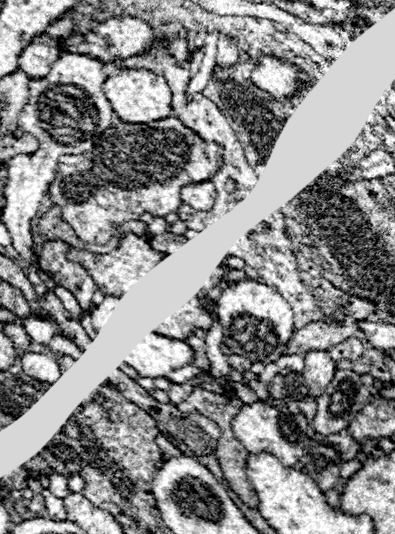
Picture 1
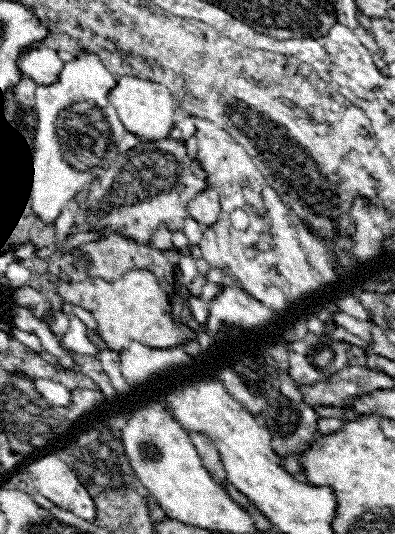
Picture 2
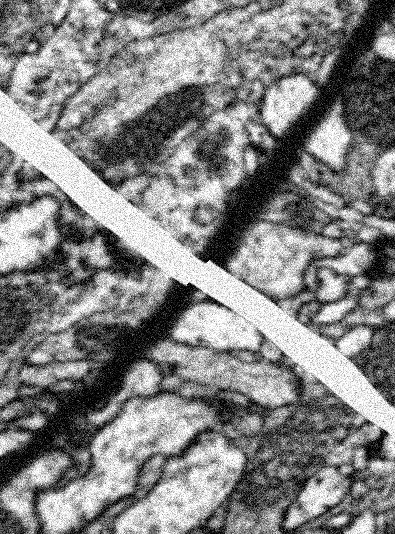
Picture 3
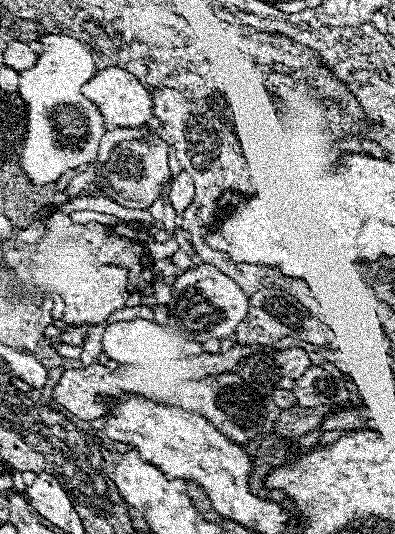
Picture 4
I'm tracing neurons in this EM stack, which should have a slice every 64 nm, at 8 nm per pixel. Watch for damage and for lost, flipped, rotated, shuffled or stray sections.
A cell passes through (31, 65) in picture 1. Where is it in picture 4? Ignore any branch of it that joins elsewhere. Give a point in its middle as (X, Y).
(18, 55)

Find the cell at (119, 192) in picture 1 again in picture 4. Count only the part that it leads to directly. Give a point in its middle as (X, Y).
(135, 175)

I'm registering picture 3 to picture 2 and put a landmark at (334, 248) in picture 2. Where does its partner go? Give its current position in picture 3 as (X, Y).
(74, 245)

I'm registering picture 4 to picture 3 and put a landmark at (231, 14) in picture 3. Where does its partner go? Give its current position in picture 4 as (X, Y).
(176, 16)

